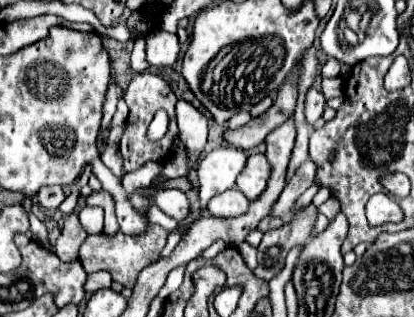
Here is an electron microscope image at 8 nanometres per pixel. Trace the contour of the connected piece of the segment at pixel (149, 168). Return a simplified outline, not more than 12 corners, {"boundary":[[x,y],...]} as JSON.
{"boundary":[[146,163],[126,173],[124,185],[130,193],[148,187],[160,173],[162,163]]}

